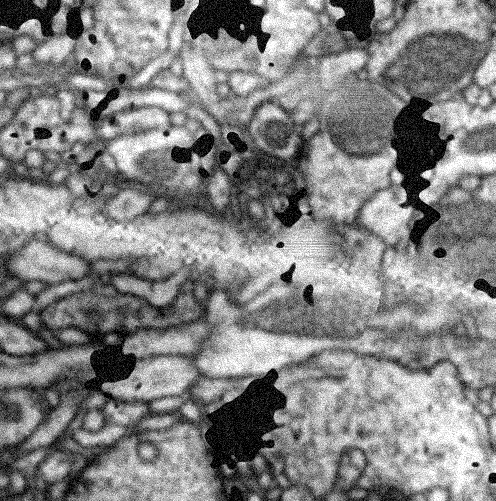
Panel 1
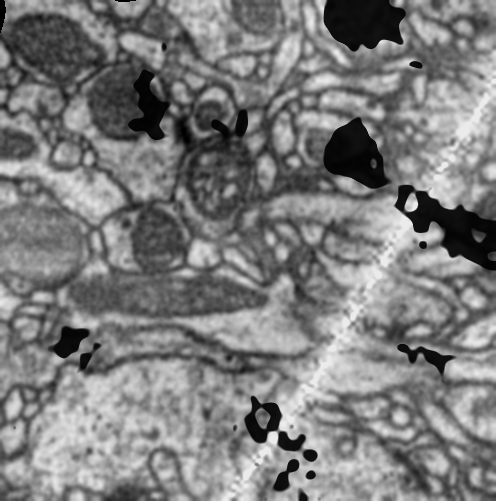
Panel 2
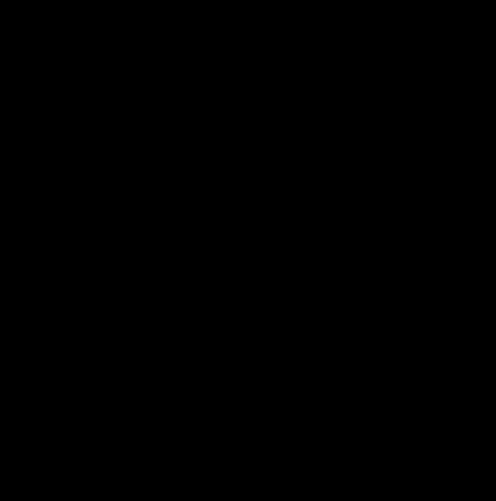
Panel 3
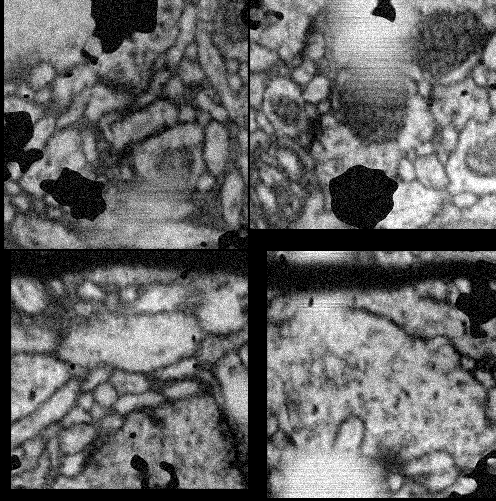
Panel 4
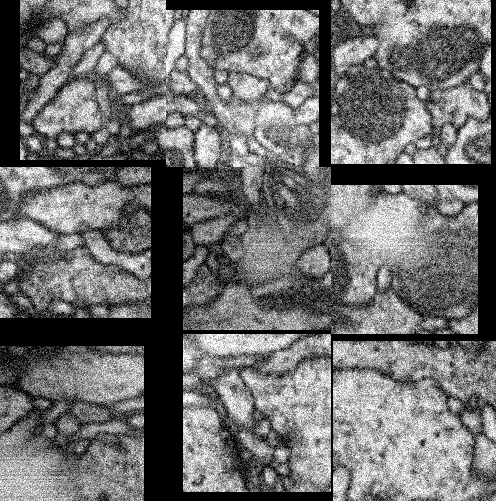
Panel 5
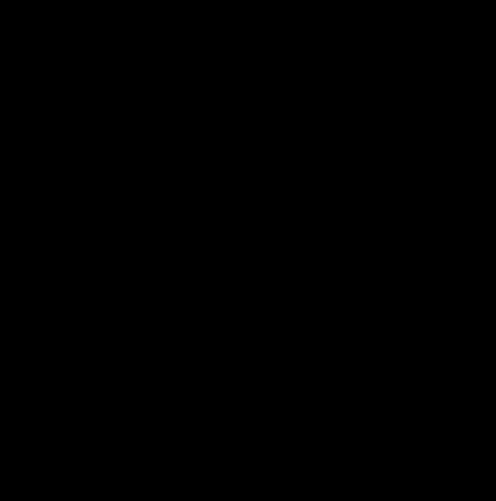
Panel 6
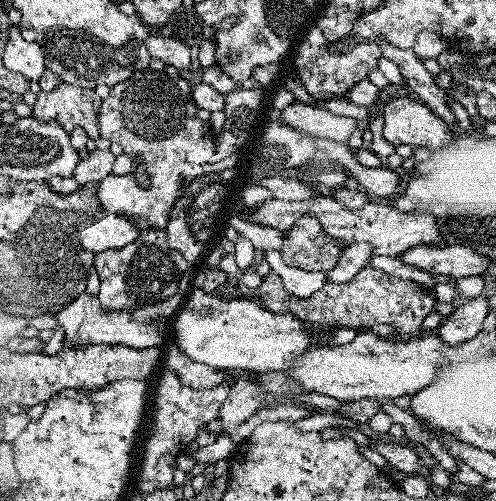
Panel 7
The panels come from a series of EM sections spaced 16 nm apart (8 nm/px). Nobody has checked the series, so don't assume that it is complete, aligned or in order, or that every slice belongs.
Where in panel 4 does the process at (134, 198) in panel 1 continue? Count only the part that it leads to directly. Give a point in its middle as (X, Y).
(151, 242)

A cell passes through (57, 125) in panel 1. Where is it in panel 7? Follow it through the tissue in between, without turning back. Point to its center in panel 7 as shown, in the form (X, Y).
(408, 122)

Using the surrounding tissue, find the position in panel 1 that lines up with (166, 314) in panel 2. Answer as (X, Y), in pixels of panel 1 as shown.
(336, 336)

